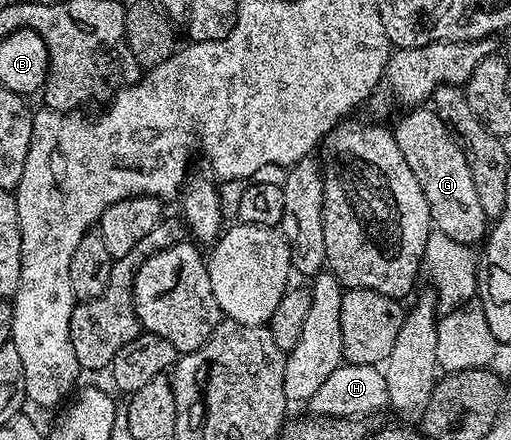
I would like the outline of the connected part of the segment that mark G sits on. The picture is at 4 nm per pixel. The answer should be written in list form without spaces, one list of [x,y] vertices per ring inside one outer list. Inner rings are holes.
[[[416,105],[396,121],[393,134],[397,141],[397,149],[405,161],[409,161],[409,169],[413,169],[413,177],[421,185],[425,193],[425,201],[429,201],[429,213],[434,230],[440,231],[453,241],[474,244],[474,239],[486,240],[489,234],[489,220],[485,209],[481,209],[481,200],[477,197],[477,189],[473,186],[473,173],[469,173],[469,165],[465,161],[465,153],[453,141],[449,129],[437,117],[434,109],[427,105]]]

